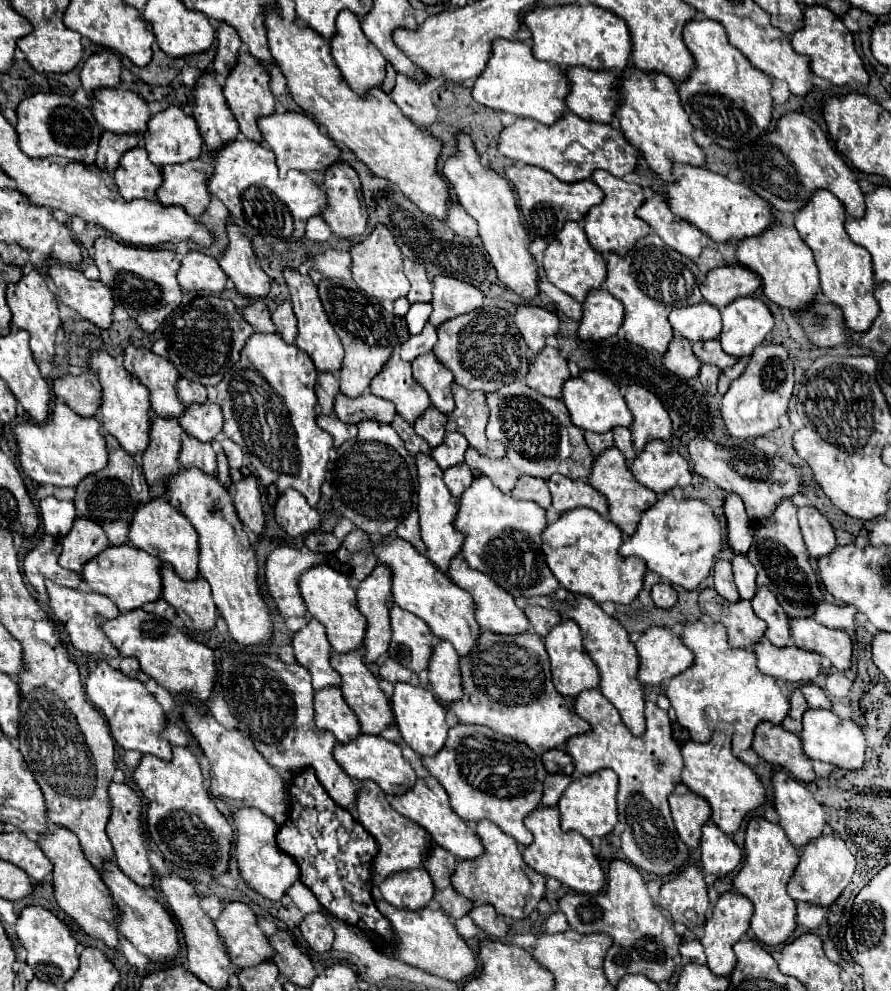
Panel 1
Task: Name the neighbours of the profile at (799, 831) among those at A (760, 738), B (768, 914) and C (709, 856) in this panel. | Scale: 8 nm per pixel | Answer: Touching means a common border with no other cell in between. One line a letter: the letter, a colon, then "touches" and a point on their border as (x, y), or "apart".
A: touches (791, 774)
B: touches (787, 837)
C: apart

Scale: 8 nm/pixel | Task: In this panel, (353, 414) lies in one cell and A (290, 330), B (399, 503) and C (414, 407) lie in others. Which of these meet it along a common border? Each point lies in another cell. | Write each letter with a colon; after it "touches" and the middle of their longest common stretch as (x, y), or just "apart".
A: apart
B: touches (373, 419)
C: touches (384, 399)

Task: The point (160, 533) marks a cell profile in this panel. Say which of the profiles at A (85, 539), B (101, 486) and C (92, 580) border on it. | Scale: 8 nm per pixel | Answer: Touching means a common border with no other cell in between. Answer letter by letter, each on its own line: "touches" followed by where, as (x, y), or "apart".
A: apart
B: touches (133, 517)
C: touches (145, 551)

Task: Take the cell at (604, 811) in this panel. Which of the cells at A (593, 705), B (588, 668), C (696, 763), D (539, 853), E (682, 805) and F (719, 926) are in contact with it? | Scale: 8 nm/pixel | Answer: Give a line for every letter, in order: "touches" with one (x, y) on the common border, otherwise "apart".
A: touches (617, 785)
B: apart
C: apart
D: touches (568, 830)
E: apart
F: apart

